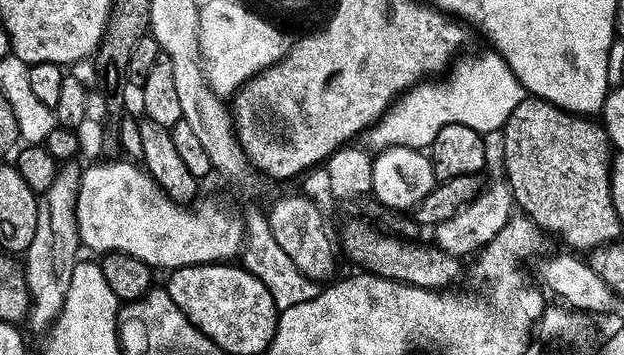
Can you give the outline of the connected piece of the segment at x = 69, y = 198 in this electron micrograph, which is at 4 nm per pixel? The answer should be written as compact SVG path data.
M79 165L60 166L57 181L53 189L39 200L39 220L37 238L27 250L25 270L27 284L31 290L31 313L29 328L35 335L46 336L55 326L66 303L69 287L72 284L74 270L81 262L81 242L78 225L79 186L82 185L84 168Z

